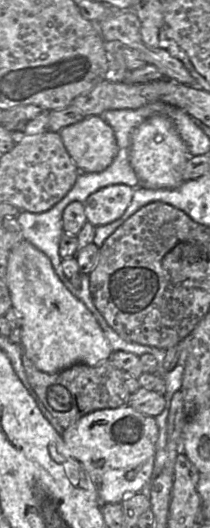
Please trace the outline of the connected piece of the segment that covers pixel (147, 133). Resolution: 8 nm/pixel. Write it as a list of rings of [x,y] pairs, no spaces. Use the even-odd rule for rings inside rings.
[[[152,116],[141,123],[132,135],[130,163],[139,179],[139,186],[149,189],[175,189],[184,183],[183,170],[190,155],[187,145],[182,140],[174,123],[162,116]]]

